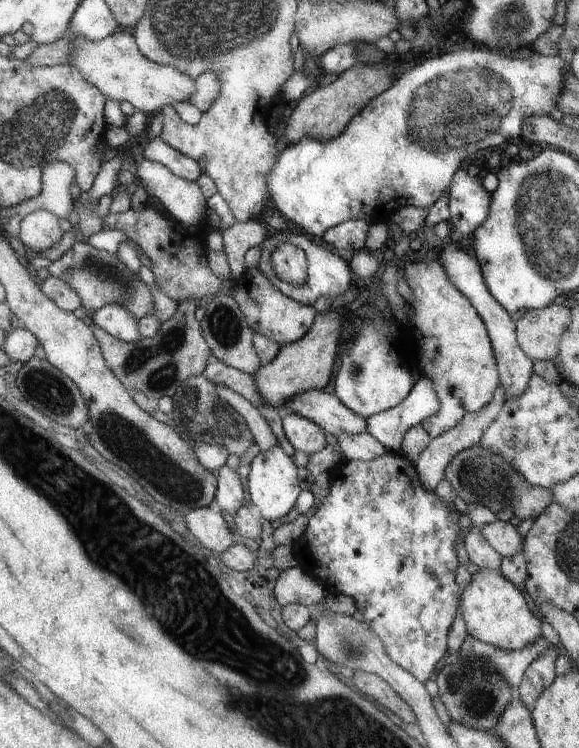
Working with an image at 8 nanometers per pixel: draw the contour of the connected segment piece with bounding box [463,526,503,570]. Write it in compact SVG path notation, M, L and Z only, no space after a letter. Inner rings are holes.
M471 526L463 541L469 560L474 562L478 568L500 569L503 556L498 554L498 551L490 546L490 542L482 536L481 526Z

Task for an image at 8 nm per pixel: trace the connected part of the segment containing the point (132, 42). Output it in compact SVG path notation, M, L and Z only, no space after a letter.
M118 29L102 40L92 42L84 36L72 35L72 52L68 65L74 66L86 82L92 82L108 100L126 100L136 111L152 114L164 106L188 102L196 92L196 80L188 74L166 64L158 64L146 58L137 45L137 39L131 30Z

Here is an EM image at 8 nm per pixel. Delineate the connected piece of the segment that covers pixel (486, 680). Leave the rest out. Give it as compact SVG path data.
M459 655L446 664L436 676L439 697L445 704L452 720L472 726L474 730L491 730L500 720L506 706L512 702L515 690L506 678L502 678L483 658L464 658Z

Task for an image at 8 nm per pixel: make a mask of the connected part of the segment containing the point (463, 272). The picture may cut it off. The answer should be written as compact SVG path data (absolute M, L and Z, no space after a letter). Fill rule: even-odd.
M449 239L444 244L438 260L442 263L442 266L445 266L446 276L450 278L450 282L453 282L456 288L461 290L466 298L470 299L470 304L474 305L474 308L476 308L488 327L490 340L493 342L494 354L497 356L497 368L501 380L500 388L504 390L506 399L520 396L528 388L534 370L532 370L532 358L530 358L529 354L526 354L525 350L522 350L521 344L516 342L517 324L510 320L505 307L494 298L489 287L486 286L485 277L480 272L480 266L462 248L457 247Z

